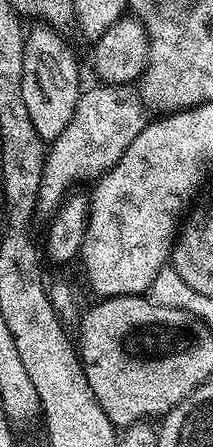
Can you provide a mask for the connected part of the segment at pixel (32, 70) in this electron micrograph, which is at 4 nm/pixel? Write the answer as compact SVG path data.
M52 26L31 28L26 32L23 49L23 103L35 131L45 142L52 143L67 127L78 103L81 94L79 67L60 32Z

